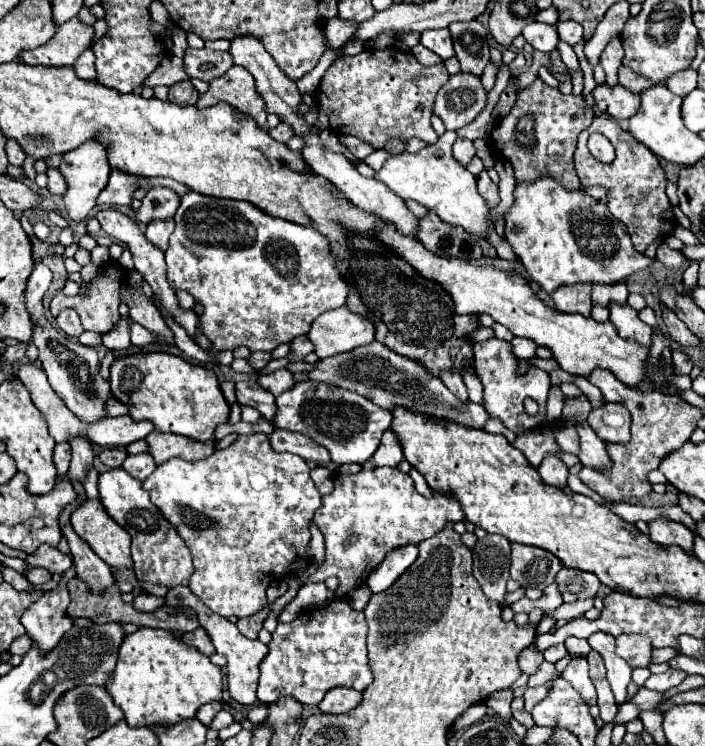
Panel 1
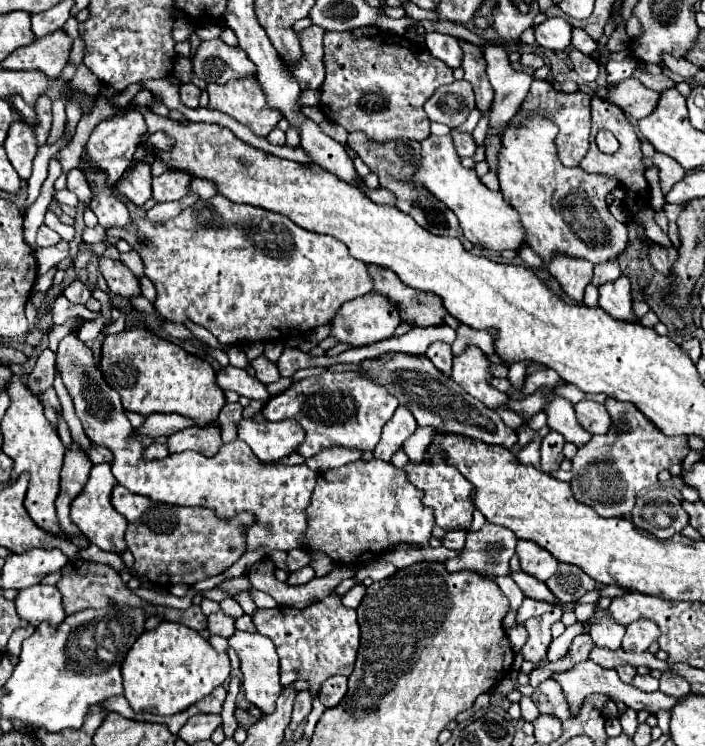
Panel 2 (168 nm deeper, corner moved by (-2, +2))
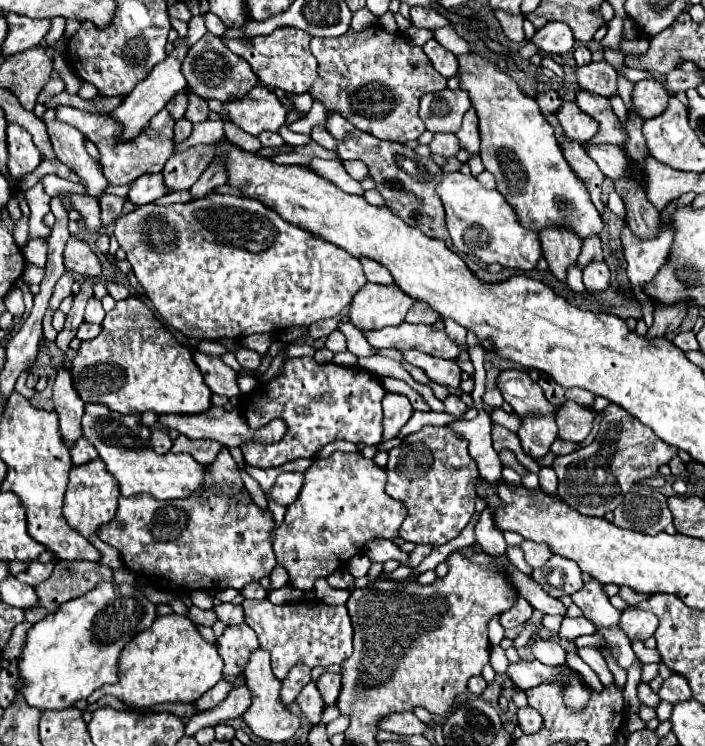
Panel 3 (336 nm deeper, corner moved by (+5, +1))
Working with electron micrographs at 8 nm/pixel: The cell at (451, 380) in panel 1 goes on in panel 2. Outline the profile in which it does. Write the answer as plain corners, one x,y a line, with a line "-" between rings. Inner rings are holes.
436,341
428,347
426,355
432,359
432,363
444,373
450,377
452,373
452,353
450,353
450,345
442,343
442,341

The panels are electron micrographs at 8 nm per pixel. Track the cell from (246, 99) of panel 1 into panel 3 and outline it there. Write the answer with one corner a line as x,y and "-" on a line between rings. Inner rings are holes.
255,86
245,98
225,104
231,122
251,136
259,136
263,130
277,132
287,118
287,108
279,102
273,90

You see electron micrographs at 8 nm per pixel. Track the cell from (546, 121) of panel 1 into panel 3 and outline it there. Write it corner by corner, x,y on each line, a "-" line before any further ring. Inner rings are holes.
563,102
561,110
557,112
559,124
563,126
567,138
575,142
587,142
597,134
597,122
589,118
585,112
579,110
575,102

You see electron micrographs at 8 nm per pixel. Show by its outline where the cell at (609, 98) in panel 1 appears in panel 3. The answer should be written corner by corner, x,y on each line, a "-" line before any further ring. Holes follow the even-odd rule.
643,80
637,82
633,88
633,102
637,108
637,114
641,118
655,118
657,114
663,114
669,102
669,92
659,80

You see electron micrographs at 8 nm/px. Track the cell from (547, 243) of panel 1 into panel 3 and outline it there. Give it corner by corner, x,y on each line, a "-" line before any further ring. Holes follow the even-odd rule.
475,52
457,56
457,62
461,90
469,94
479,118
481,160
485,170
495,176
497,190
515,208
523,226
535,232
543,228
569,228
581,238
589,234
601,236
607,228
585,184
565,162
553,128
543,118
537,100
527,96
509,74

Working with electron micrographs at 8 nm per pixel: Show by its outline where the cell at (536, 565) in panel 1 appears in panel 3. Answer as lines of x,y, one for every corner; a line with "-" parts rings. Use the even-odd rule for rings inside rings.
523,540
521,548
525,552
525,560
533,568
541,568
553,556
553,550
547,544
537,544
537,542
531,542
531,540

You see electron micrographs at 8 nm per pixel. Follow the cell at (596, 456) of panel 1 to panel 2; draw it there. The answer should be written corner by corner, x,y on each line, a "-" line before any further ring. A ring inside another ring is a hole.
554,399
544,407
544,411
548,413
548,427
564,435
564,439
576,447
582,447
592,439
592,433
578,423
574,407
566,399

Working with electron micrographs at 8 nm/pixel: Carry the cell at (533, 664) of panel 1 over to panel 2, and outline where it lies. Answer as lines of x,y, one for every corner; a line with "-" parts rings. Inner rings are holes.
556,607
552,613
528,619
524,625
528,629
528,641
526,645
520,649
520,655
524,657
524,661
530,661
534,665
540,665
546,659
546,649
552,641
550,637
550,625
562,619
562,611
560,607

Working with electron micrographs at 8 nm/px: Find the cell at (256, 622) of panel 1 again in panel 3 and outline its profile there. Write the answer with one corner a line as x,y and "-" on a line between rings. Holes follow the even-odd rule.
243,622
237,626
227,626
225,632
217,638
219,656
225,662
223,676
239,676
243,674
249,656
259,648
255,632

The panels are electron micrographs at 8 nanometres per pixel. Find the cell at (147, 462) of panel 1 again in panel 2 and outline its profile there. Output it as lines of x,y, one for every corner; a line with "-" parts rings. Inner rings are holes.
152,443
150,447
144,449
144,461
154,461
154,459
164,459
168,457
168,449
164,443

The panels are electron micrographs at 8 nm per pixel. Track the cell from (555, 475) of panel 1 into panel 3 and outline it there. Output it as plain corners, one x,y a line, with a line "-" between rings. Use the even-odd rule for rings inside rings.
553,414
523,416
521,418
521,428
519,428
517,434
519,434
519,440
521,440
521,446
523,446
525,454
529,454
533,458
541,458
549,452
551,444
557,438
555,416

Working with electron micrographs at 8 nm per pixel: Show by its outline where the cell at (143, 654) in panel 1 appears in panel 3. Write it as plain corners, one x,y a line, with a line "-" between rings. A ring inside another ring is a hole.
177,614
157,616
149,630
125,644
119,658
119,682
99,688
87,702
93,704
105,694
113,694
135,708
151,708
163,702
195,702
223,678
221,670
223,660
217,648
199,634
189,618

